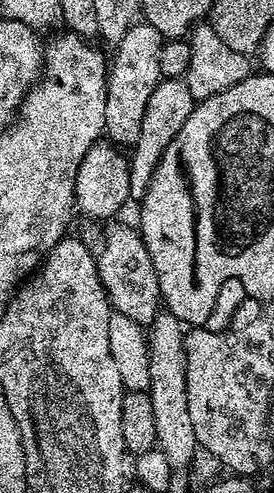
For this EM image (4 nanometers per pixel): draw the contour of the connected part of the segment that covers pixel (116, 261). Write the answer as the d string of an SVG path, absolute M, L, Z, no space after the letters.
M112 220L103 233L103 242L95 253L97 271L112 310L125 315L140 327L147 327L161 312L157 271L153 267L153 259L149 259L149 251L138 228L119 220Z

